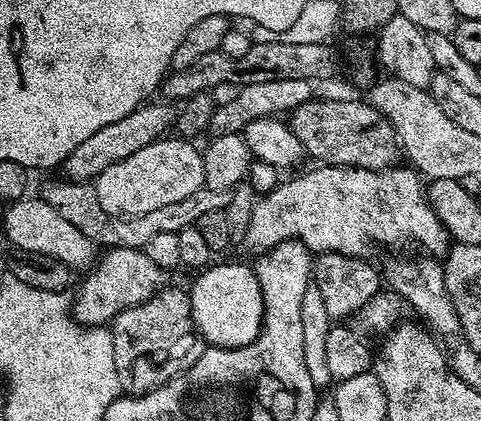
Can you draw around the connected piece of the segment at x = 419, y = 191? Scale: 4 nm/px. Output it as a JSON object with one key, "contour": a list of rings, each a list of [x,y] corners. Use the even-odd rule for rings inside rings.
{"contour":[[[323,164],[315,166],[312,172],[307,172],[304,176],[295,176],[292,180],[284,179],[271,192],[260,195],[256,199],[253,206],[253,218],[249,218],[249,230],[243,235],[242,243],[248,244],[255,251],[255,254],[268,252],[273,246],[277,246],[286,240],[297,240],[300,244],[304,244],[306,248],[313,254],[322,254],[325,252],[336,252],[337,254],[345,254],[346,256],[370,257],[371,251],[374,250],[375,244],[407,244],[412,240],[415,244],[423,247],[424,253],[430,254],[432,257],[439,258],[448,251],[449,245],[452,243],[451,235],[445,230],[445,226],[441,222],[441,218],[437,218],[437,214],[433,210],[433,206],[427,201],[427,190],[425,187],[424,177],[420,176],[414,168],[410,166],[392,166],[384,168],[382,172],[377,170],[365,170],[364,168],[346,168],[345,166],[337,166],[336,164]]]}

